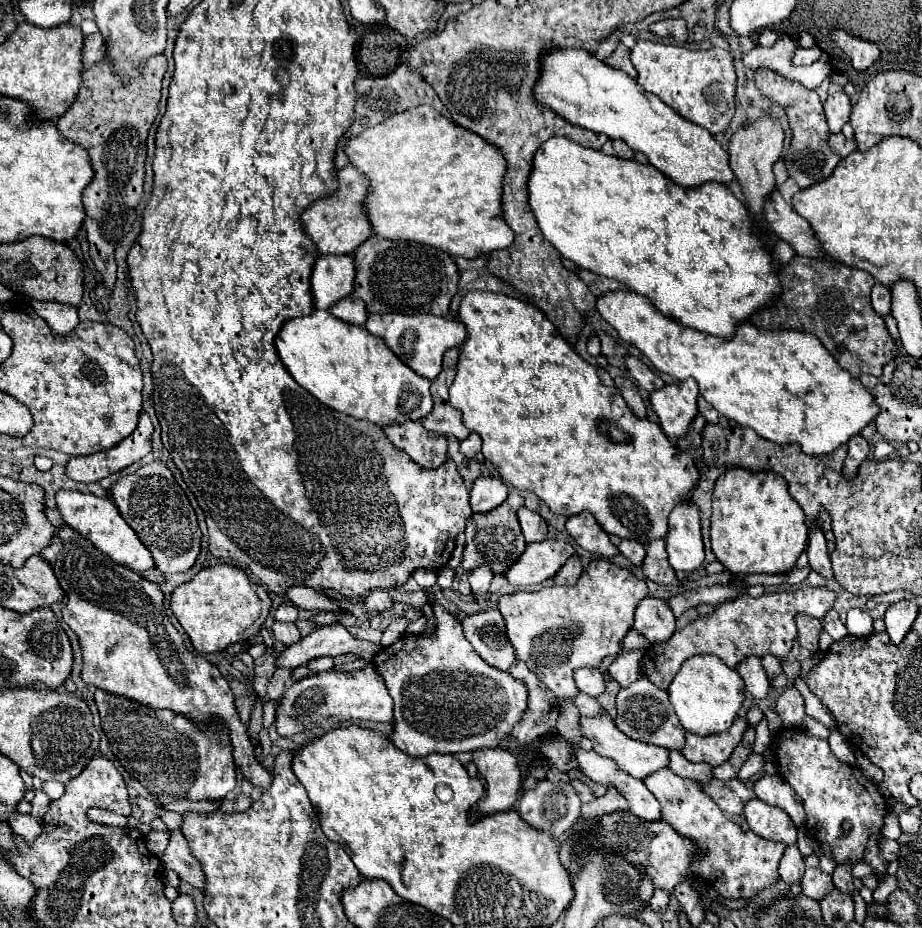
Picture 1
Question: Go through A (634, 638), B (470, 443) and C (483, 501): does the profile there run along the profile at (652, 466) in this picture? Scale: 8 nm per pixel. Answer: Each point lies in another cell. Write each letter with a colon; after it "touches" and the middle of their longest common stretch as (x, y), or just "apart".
A: apart
B: touches (481, 443)
C: touches (504, 481)

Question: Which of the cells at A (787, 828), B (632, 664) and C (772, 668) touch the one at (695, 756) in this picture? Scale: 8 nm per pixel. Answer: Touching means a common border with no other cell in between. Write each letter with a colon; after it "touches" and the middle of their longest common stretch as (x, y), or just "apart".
A: apart
B: apart
C: apart

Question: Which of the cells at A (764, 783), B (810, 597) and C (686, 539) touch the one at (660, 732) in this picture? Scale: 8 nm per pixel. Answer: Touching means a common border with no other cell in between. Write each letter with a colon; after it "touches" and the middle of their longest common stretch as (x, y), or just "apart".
A: apart
B: touches (653, 683)
C: apart

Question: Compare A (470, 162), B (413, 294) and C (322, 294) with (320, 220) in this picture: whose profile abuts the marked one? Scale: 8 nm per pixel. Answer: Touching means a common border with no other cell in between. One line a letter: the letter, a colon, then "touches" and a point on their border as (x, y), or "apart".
A: touches (367, 194)
B: touches (361, 243)
C: touches (336, 254)

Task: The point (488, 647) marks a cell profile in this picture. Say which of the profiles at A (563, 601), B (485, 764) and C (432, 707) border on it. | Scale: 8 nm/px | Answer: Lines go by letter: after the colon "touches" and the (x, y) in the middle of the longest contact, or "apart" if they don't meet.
A: touches (507, 633)
B: apart
C: touches (477, 652)

